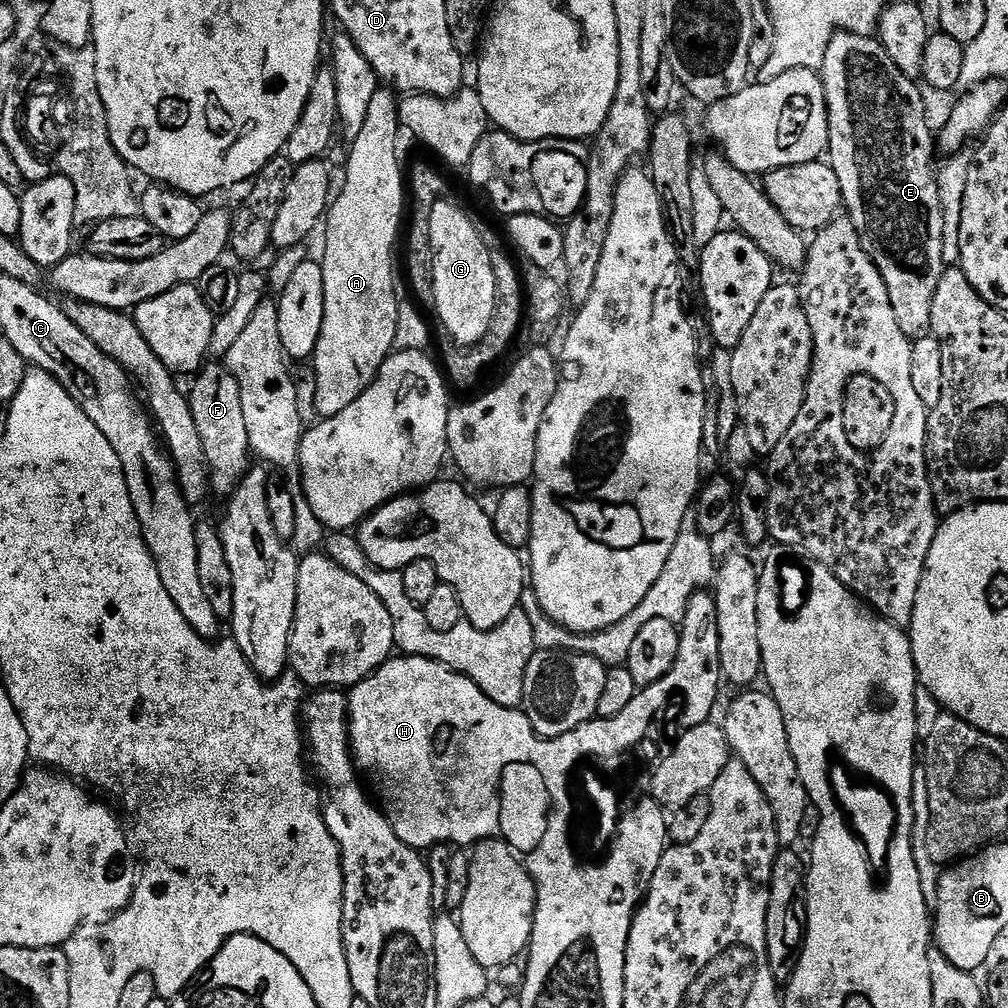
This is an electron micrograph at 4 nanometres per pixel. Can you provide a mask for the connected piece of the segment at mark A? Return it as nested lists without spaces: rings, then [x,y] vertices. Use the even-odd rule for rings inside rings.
[[[379,90],[371,99],[370,108],[367,111],[366,122],[363,123],[362,130],[359,131],[358,138],[350,144],[352,153],[348,156],[348,169],[344,172],[344,185],[339,185],[338,191],[335,193],[334,199],[331,201],[330,207],[326,213],[326,225],[328,229],[324,232],[324,257],[322,263],[324,265],[324,321],[322,322],[322,330],[318,338],[318,346],[316,352],[310,361],[312,372],[315,373],[317,380],[317,414],[320,418],[329,416],[337,416],[342,414],[342,410],[346,410],[346,406],[350,406],[361,396],[364,391],[370,387],[376,375],[380,373],[380,367],[384,365],[385,360],[392,355],[395,346],[395,327],[398,326],[398,310],[401,301],[396,298],[396,280],[392,277],[392,247],[396,244],[396,235],[401,235],[402,224],[400,228],[400,215],[406,212],[406,176],[400,173],[400,156],[396,153],[396,143],[402,137],[402,125],[400,123],[400,105],[398,96],[392,90]]]

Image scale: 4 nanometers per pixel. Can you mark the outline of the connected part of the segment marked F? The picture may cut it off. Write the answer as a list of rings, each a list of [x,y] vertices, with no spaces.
[[[220,362],[205,363],[195,373],[192,392],[187,393],[192,408],[194,423],[198,428],[202,447],[205,450],[206,462],[211,472],[211,491],[231,497],[244,476],[250,471],[250,434],[246,434],[246,414],[242,414],[242,394],[238,382],[232,373]]]

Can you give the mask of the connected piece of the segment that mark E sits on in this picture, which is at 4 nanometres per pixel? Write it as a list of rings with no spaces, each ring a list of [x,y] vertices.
[[[838,32],[836,37],[826,48],[826,58],[822,69],[822,79],[824,81],[824,93],[826,94],[826,106],[828,107],[828,151],[827,159],[832,165],[834,174],[838,174],[840,183],[840,194],[843,207],[846,209],[847,219],[858,230],[858,238],[862,242],[862,250],[871,258],[874,266],[882,274],[882,282],[886,282],[886,294],[890,294],[890,306],[894,306],[894,318],[898,322],[898,330],[909,338],[919,338],[932,327],[930,322],[930,310],[932,309],[932,299],[934,290],[938,290],[938,282],[946,270],[944,259],[942,258],[942,246],[944,245],[944,219],[942,218],[942,208],[940,206],[940,188],[936,185],[937,169],[932,168],[932,148],[934,152],[934,128],[928,125],[928,120],[924,117],[924,96],[916,89],[917,85],[890,62],[890,54],[880,44],[879,39],[872,36],[859,36],[853,32]]]

